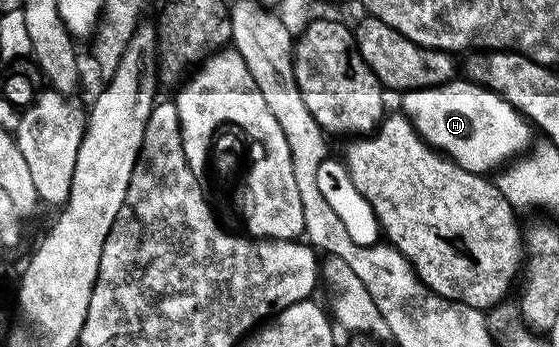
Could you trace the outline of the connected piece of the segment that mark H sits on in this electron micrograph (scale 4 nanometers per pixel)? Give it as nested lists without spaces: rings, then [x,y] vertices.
[[[451,81],[443,87],[408,91],[401,96],[401,110],[415,123],[418,133],[437,152],[453,159],[463,169],[486,173],[509,151],[522,143],[519,114],[501,95],[476,82]]]

